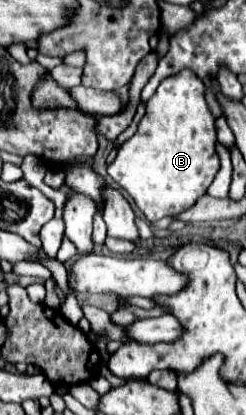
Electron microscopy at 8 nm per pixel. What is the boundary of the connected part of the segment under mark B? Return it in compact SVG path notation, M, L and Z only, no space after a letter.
M182 70L160 82L154 96L146 102L146 114L142 116L136 134L120 146L114 162L108 166L108 174L120 188L124 188L134 198L134 204L148 222L158 222L164 216L182 214L184 210L194 206L200 196L206 194L220 168L214 146L216 128L214 116L210 114L204 100L204 84L190 70Z

